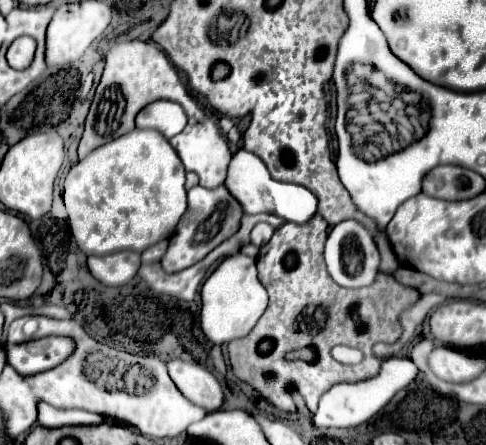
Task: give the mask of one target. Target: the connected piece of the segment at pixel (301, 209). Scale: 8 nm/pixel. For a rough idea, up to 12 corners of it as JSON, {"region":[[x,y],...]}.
{"region":[[238,150],[224,184],[246,214],[304,224],[318,200]]}

